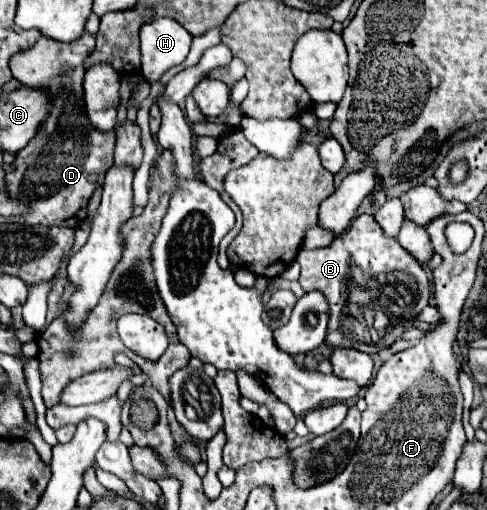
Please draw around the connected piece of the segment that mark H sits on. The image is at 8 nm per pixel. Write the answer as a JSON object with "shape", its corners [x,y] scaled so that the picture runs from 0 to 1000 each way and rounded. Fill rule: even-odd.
{"shape":[[[322,37],[290,53],[290,143],[318,163],[343,135],[380,120],[392,69],[355,37]]]}

